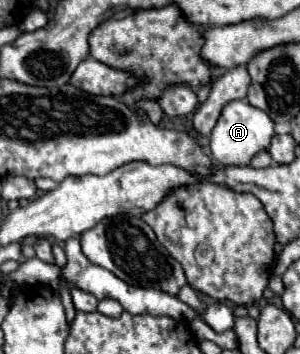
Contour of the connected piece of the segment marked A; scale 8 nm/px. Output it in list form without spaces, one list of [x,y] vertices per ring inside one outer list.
[[[229,101],[223,107],[223,113],[215,125],[215,129],[211,131],[211,155],[217,163],[225,165],[225,167],[243,167],[251,161],[253,155],[257,155],[259,151],[265,151],[271,143],[275,135],[275,123],[271,121],[271,117],[267,117],[267,113],[263,113],[261,109],[255,109],[249,101]]]

